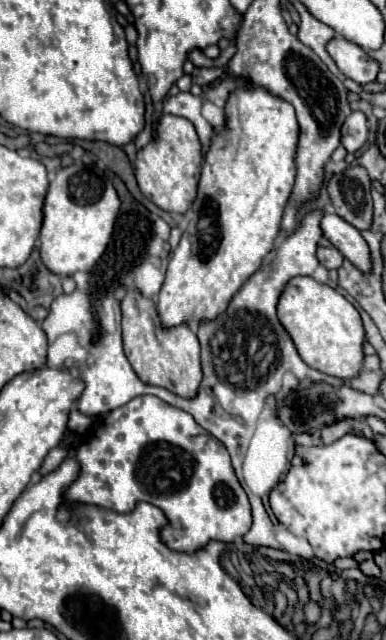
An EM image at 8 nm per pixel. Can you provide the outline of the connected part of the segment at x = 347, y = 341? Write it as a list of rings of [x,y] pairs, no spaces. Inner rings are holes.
[[[309,276],[291,278],[279,298],[277,314],[281,324],[293,338],[299,356],[303,358],[305,364],[329,376],[337,376],[341,380],[359,376],[365,358],[363,354],[363,344],[367,340],[365,328],[357,308],[351,302],[347,302],[337,290],[319,284]]]

